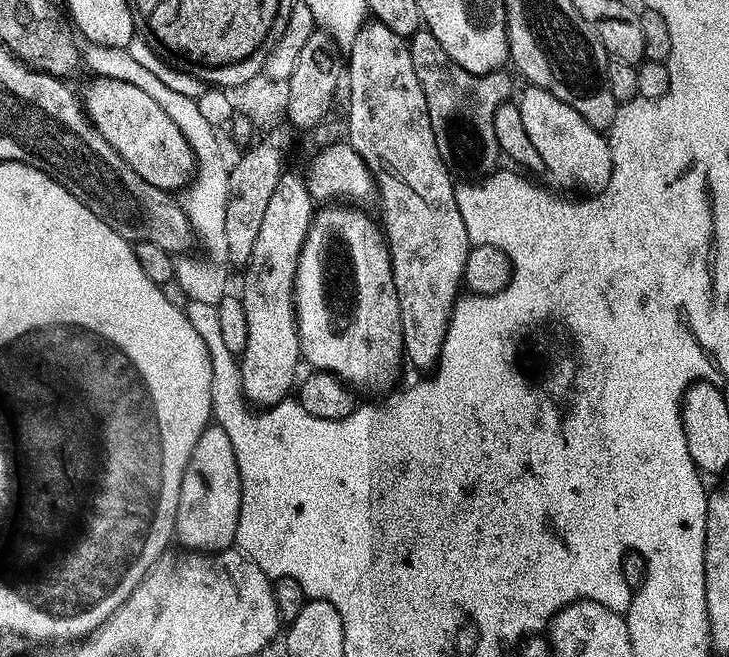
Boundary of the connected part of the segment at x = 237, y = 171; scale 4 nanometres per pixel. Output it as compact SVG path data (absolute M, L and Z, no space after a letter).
M279 124L269 129L264 140L248 151L236 164L232 164L228 173L226 236L224 252L229 260L239 266L247 265L253 252L254 240L258 238L267 203L274 194L274 189L284 173L284 151L291 142L293 129L286 124Z

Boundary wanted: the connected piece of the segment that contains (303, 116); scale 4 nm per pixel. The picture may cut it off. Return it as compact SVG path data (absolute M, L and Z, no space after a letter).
M316 30L306 40L288 78L289 93L285 117L287 123L297 131L316 127L328 114L336 96L338 84L344 76L344 58L335 37Z

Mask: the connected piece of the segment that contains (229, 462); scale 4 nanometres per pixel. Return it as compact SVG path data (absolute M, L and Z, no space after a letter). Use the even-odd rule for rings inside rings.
M215 426L205 428L198 438L194 450L188 459L186 470L182 474L178 506L176 507L175 539L181 540L185 549L193 552L222 552L236 544L236 527L240 513L240 475L238 462L234 458L234 446L230 446L230 437L226 430Z

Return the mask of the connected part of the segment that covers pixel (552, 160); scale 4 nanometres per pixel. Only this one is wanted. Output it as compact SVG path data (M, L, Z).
M525 87L525 92L518 97L522 122L526 126L526 134L530 134L530 142L538 149L538 155L544 163L544 172L552 175L564 188L573 188L576 194L595 194L603 190L606 182L610 182L612 173L612 155L607 135L601 129L590 126L574 106L566 106L554 94L541 88Z

